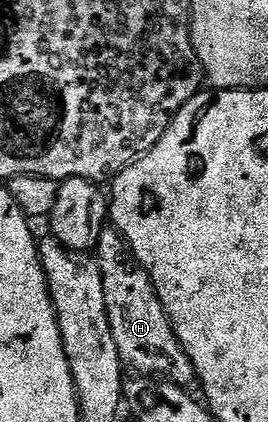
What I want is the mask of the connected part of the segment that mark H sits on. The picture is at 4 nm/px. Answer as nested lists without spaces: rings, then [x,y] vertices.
[[[106,228],[102,231],[96,247],[96,261],[104,280],[104,304],[108,304],[112,340],[116,340],[123,367],[138,376],[164,378],[177,386],[193,387],[196,375],[192,360],[188,352],[184,352],[148,272],[139,266],[126,239],[117,230]]]

